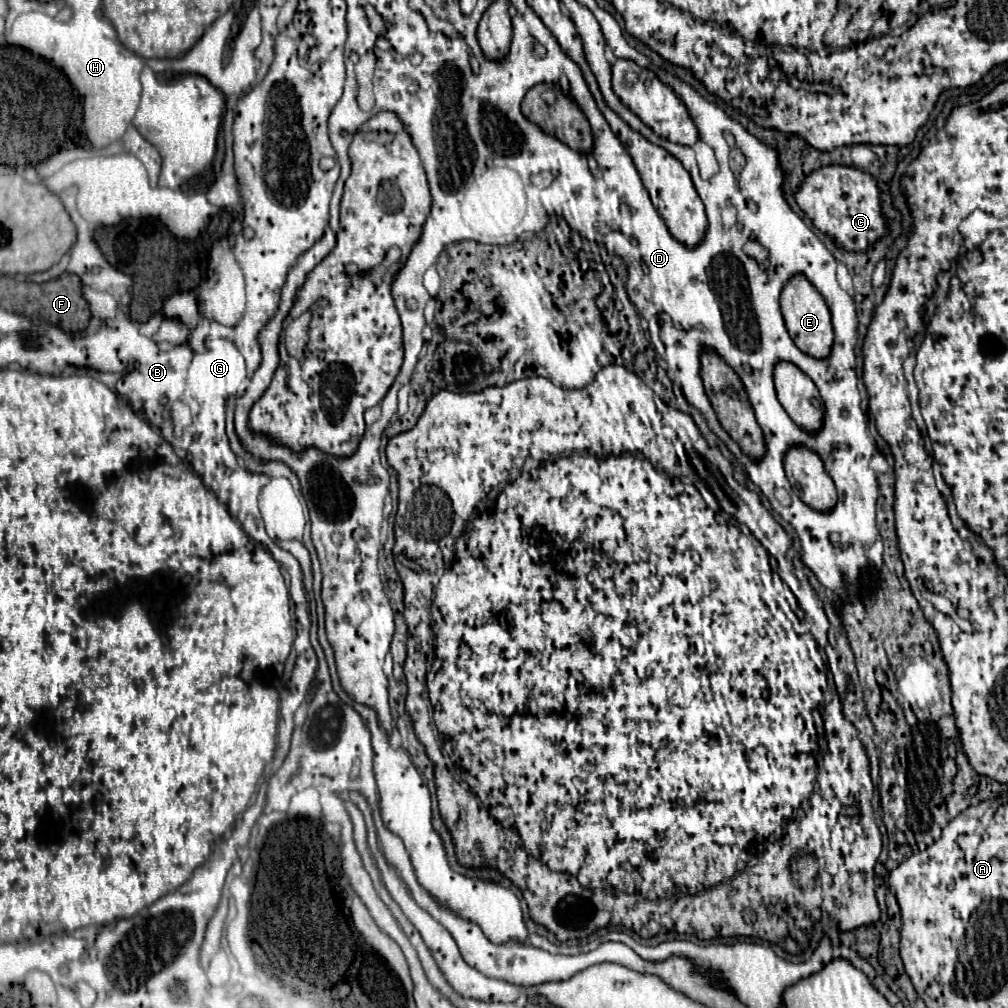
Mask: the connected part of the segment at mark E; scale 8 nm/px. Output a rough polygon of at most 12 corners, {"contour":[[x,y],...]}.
{"contour":[[806,277],[780,295],[796,347],[830,355],[834,333],[824,297]]}

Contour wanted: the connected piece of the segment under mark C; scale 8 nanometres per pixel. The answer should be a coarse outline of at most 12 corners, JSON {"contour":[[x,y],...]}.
{"contour":[[856,167],[808,173],[794,199],[844,251],[888,235],[878,181]]}

